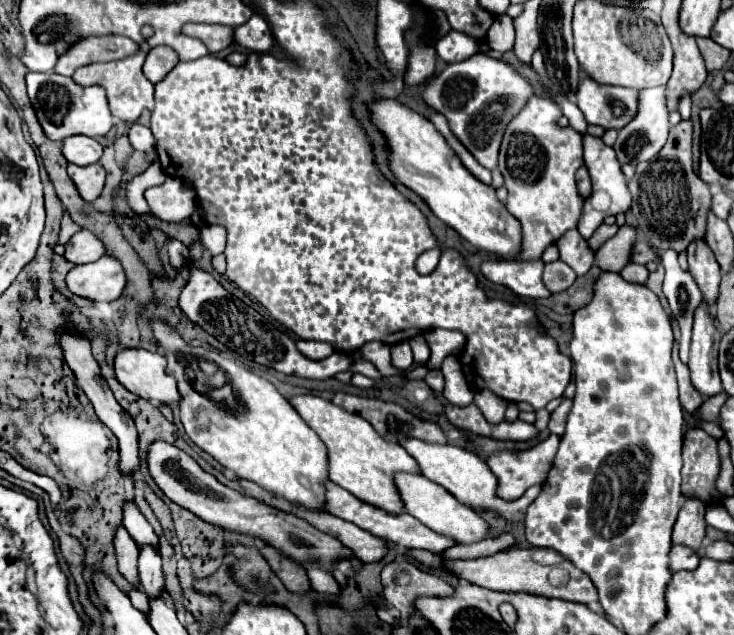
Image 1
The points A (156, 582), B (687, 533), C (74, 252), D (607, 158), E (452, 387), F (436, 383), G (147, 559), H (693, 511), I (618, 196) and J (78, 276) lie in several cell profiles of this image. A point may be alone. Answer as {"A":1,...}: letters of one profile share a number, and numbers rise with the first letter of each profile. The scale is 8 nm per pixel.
{"A":1,"B":2,"C":3,"D":4,"E":5,"F":6,"G":1,"H":2,"I":4,"J":7}

